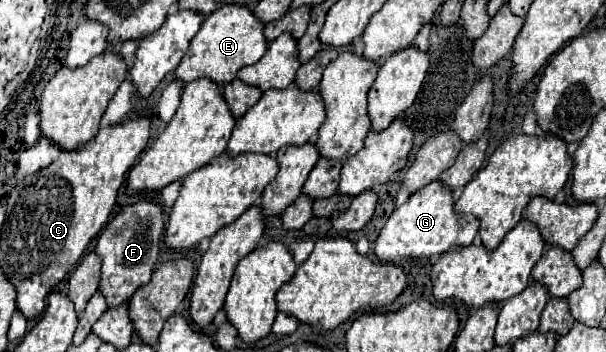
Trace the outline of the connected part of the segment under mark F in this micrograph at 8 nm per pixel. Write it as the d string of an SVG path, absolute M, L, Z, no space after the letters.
M141 198L139 202L121 210L107 228L101 232L95 252L101 258L101 278L99 278L99 292L105 296L109 308L117 308L127 304L137 288L149 284L153 266L159 258L161 236L163 236L163 210L153 200Z

